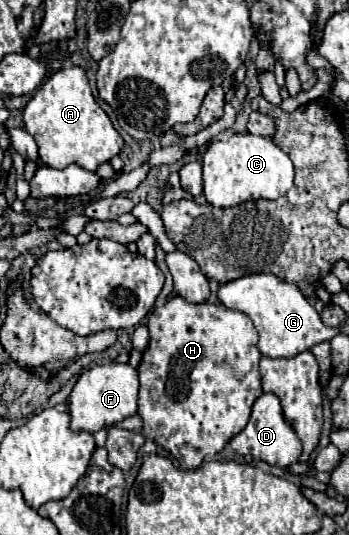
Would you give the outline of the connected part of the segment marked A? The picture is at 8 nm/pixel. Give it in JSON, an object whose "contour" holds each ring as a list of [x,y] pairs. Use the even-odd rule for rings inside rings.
{"contour":[[[66,65],[54,71],[24,107],[24,125],[38,143],[42,163],[52,169],[66,169],[68,165],[78,163],[88,171],[96,171],[100,163],[110,161],[124,147],[120,133],[94,101],[88,77],[82,67]]]}

